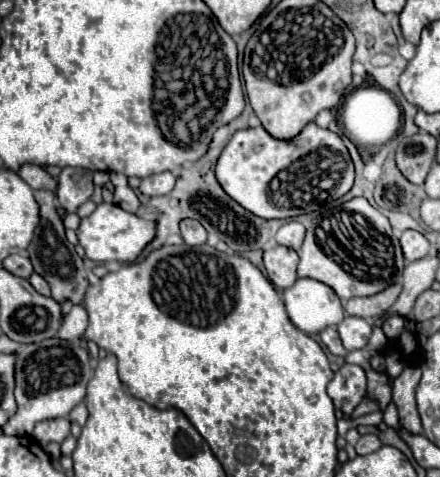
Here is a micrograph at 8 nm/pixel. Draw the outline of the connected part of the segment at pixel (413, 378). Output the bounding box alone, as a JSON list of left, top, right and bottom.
[391,366,423,434]

